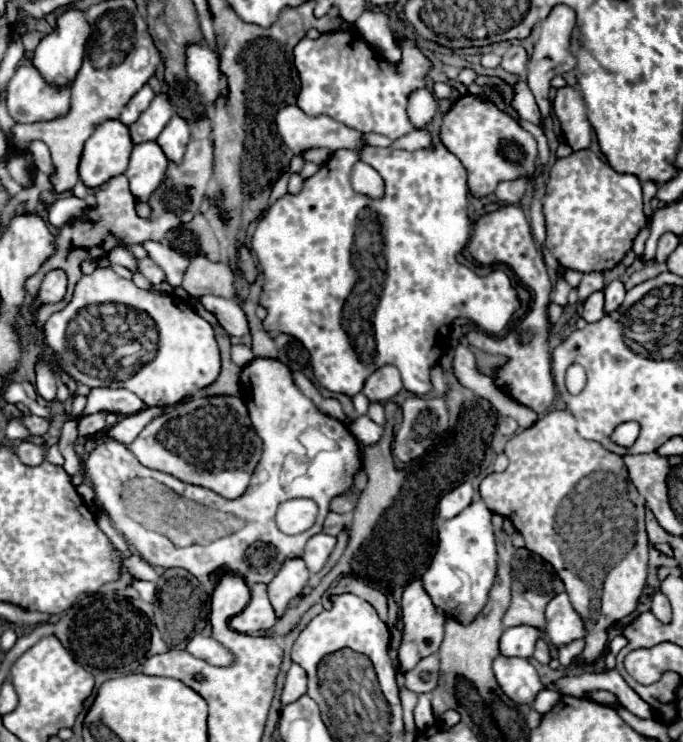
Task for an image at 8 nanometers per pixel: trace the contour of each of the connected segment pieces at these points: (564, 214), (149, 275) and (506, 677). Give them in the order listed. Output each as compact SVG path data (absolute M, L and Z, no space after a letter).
M582 149L558 159L550 169L542 213L546 219L544 245L564 269L608 271L632 249L634 237L644 227L642 183L636 175L618 173L590 149Z
M150 257L138 261L138 273L142 273L152 285L158 285L164 281L164 271Z
M504 657L494 659L494 675L502 691L518 705L532 705L536 695L544 689L534 665L522 657Z

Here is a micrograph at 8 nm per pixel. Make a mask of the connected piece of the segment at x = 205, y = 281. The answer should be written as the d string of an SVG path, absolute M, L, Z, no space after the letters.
M198 255L190 261L184 279L182 279L182 289L194 297L200 299L202 295L216 295L224 299L234 297L234 287L232 287L234 275L226 263L212 263L204 255Z

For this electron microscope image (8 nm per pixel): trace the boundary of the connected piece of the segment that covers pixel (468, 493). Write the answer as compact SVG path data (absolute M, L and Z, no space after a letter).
M462 483L460 487L456 487L448 495L444 495L440 505L438 505L440 519L448 521L448 519L460 515L472 503L472 497L474 497L474 489L470 483Z

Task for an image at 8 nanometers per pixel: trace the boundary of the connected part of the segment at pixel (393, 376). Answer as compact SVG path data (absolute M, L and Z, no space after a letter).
M386 365L386 367L380 367L376 369L368 379L366 379L366 385L364 385L364 395L370 399L370 401L380 401L380 403L386 403L388 399L392 399L394 395L398 395L402 389L402 379L400 379L400 371L392 365Z

